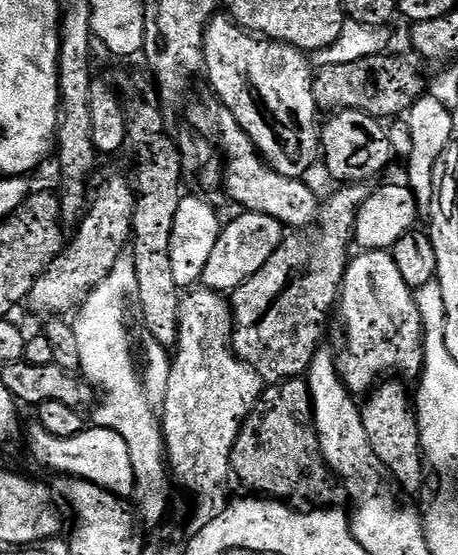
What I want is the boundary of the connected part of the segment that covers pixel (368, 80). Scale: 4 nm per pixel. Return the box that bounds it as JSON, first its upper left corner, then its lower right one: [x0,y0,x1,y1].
[313,52,427,120]

